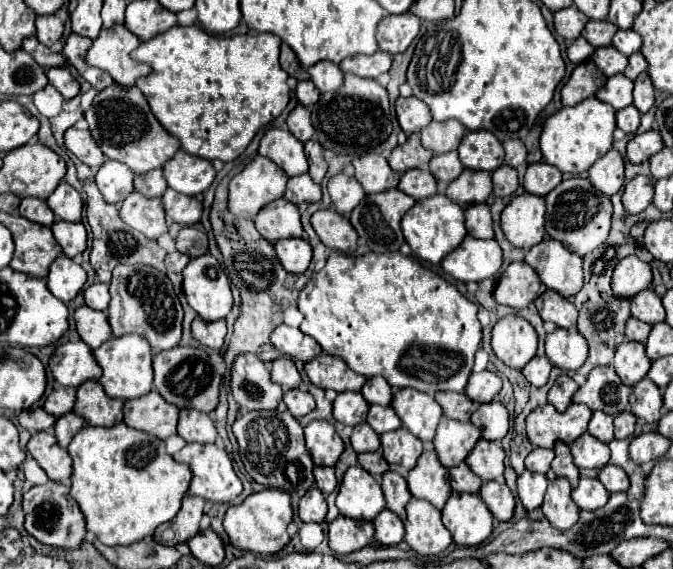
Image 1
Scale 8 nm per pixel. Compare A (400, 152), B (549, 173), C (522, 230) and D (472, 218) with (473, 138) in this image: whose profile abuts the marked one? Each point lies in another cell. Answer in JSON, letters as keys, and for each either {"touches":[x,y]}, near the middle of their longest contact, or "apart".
{"A":"apart","B":"apart","C":"apart","D":"apart"}

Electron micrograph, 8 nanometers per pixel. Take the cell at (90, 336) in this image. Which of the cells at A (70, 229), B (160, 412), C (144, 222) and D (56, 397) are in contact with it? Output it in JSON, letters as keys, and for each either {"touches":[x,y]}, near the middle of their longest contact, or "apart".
{"A":"apart","B":"apart","C":"apart","D":"apart"}

